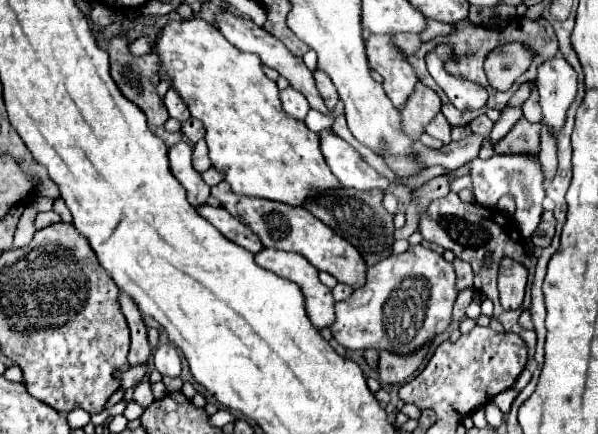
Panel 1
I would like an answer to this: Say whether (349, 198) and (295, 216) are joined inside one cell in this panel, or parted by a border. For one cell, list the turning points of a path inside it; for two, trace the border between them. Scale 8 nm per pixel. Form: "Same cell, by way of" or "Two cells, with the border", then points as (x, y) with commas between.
Two cells, with the border (302, 206), (313, 213), (325, 225), (333, 229), (337, 235), (340, 235), (353, 245), (363, 256), (368, 268)

